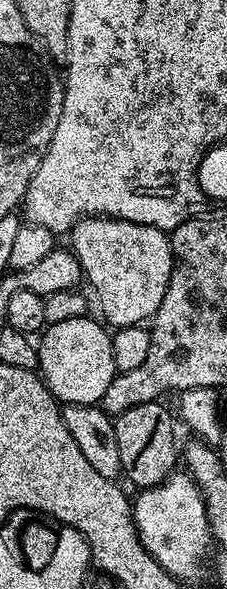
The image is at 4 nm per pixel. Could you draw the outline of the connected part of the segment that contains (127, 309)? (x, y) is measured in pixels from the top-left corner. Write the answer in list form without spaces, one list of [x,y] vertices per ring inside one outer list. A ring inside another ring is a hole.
[[[83,217],[72,227],[69,240],[69,248],[83,269],[86,284],[91,284],[95,292],[95,301],[103,312],[102,320],[108,326],[120,329],[150,322],[157,307],[161,307],[161,299],[165,299],[165,291],[175,266],[170,236],[156,225],[138,225],[116,217]]]

